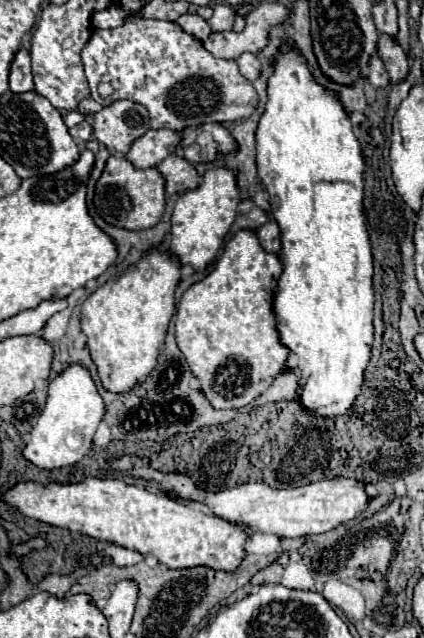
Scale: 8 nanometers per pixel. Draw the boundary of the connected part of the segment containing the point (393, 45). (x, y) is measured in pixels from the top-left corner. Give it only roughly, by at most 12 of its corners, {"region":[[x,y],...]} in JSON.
{"region":[[380,35],[378,55],[392,83],[408,77],[408,57],[388,35]]}

